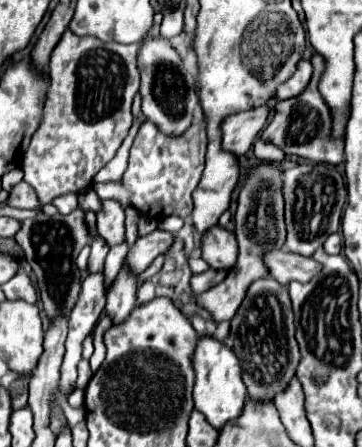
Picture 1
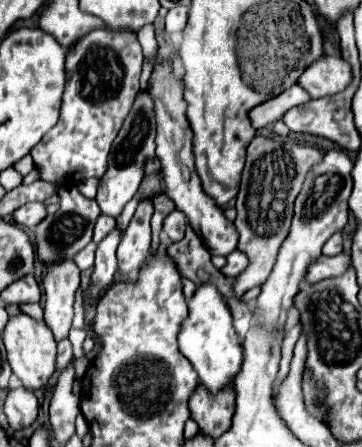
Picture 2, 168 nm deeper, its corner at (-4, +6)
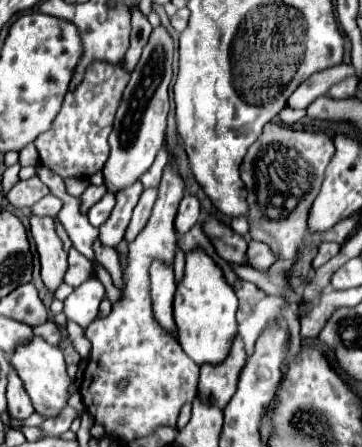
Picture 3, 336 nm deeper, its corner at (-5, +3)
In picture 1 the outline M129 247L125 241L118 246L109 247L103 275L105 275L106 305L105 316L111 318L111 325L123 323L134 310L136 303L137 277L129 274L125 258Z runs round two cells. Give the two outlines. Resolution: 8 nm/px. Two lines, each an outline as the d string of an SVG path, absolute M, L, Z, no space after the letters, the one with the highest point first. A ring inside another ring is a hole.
M125 241L121 245L109 247L104 270L102 272L103 275L105 275L105 293L110 291L110 288L112 288L114 280L116 280L116 276L118 276L123 264L125 263L128 250L128 243Z
M123 264L106 296L104 314L111 318L111 325L117 326L118 323L126 321L135 305L138 304L136 303L137 281L138 278L129 274L126 265Z

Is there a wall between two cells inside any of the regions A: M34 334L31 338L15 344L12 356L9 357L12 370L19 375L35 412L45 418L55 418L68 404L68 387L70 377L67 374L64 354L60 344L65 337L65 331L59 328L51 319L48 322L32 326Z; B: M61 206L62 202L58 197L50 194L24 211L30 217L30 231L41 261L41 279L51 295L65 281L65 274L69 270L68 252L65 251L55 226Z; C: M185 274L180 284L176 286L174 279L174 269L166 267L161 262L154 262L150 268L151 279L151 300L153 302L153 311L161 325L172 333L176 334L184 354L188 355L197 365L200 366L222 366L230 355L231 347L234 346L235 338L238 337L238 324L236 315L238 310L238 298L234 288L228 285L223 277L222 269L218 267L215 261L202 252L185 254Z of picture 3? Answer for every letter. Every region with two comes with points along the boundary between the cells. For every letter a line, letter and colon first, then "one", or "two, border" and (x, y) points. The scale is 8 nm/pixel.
A: two, border (34, 334), (40, 334), (49, 343), (59, 346)
B: two, border (29, 216), (51, 216), (54, 219)
C: two, border (176, 286), (172, 300), (175, 332)

